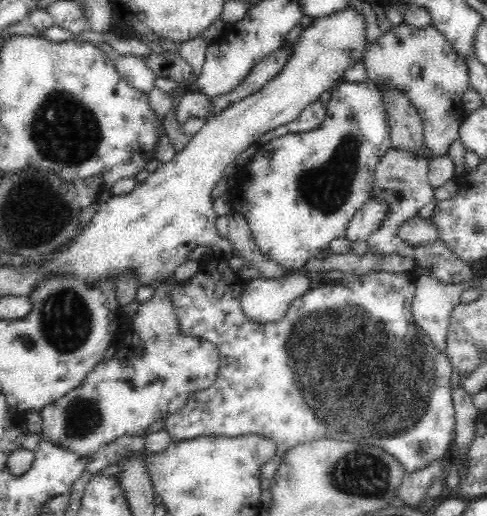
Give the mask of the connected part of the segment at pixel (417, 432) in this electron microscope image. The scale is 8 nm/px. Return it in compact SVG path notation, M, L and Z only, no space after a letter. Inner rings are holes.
M222 256L212 257L199 265L199 270L191 278L178 281L171 293L172 304L178 322L178 330L182 336L190 338L204 338L216 346L216 355L218 355L218 371L216 379L210 387L200 391L192 391L186 399L186 403L173 412L164 420L163 429L170 435L171 442L194 439L200 436L224 436L240 437L246 434L263 435L272 439L277 446L276 457L272 458L267 464L264 464L261 471L261 477L272 481L279 465L283 462L288 451L292 451L296 444L305 444L322 438L337 439L343 442L356 441L356 443L370 443L389 455L396 458L403 466L406 473L414 473L428 467L436 460L446 459L446 453L450 452L455 431L454 406L452 405L452 388L450 388L450 373L452 373L449 358L440 354L432 340L425 334L425 331L415 322L412 314L412 303L415 298L416 276L409 275L408 271L392 273L391 271L374 271L361 275L351 274L344 278L340 284L330 286L319 286L308 289L299 298L293 299L288 311L282 320L270 323L260 323L249 319L241 309L239 295L236 287L237 275L230 266L227 259Z

